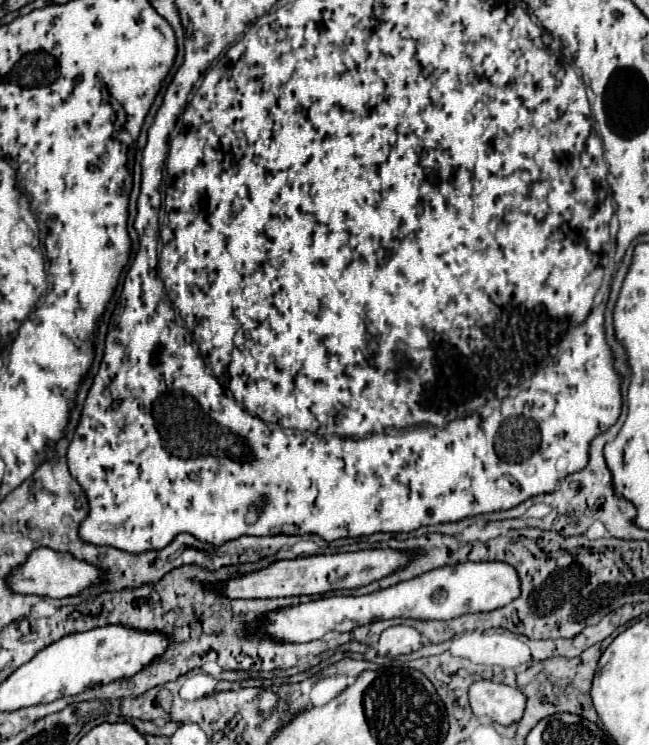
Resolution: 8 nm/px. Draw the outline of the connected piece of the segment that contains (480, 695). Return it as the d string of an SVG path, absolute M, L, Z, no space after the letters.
M478 680L468 690L468 700L474 716L488 716L498 724L514 724L522 718L526 696L512 686L492 680Z

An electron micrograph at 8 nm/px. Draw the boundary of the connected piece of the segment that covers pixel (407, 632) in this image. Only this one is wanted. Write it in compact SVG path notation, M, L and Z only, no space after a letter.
M390 626L382 632L380 642L376 646L380 656L400 656L400 654L410 654L422 646L420 642L420 632L412 626Z

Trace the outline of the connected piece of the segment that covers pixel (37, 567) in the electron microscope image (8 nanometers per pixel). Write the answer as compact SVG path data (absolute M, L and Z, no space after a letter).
M36 548L28 554L24 564L12 568L6 576L6 584L16 594L38 594L50 598L64 598L82 592L84 588L96 584L100 580L100 570L90 566L88 562L80 562L72 556L64 556L50 548Z

